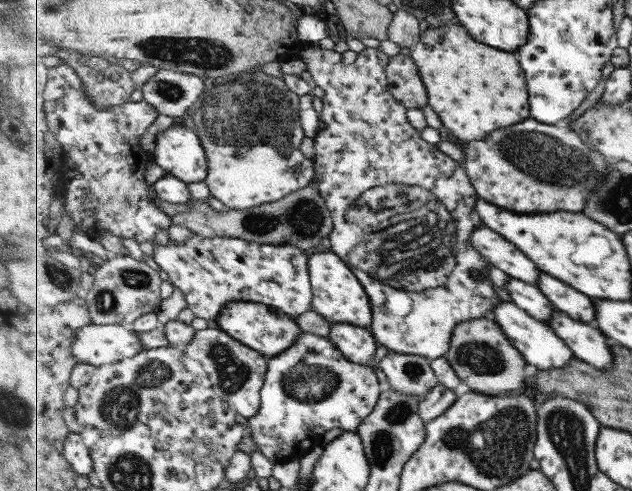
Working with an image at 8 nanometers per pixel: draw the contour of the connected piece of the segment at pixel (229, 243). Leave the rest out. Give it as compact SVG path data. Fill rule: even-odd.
M196 233L183 244L174 244L170 241L168 246L155 246L151 262L167 273L168 281L177 286L196 317L206 321L217 322L222 310L229 303L250 301L266 304L284 312L288 316L298 318L314 310L313 284L309 273L309 256L294 244L274 245L258 244L242 238L206 238Z

